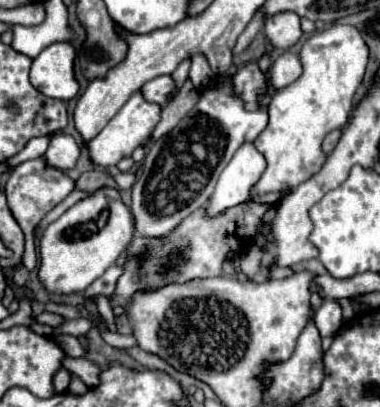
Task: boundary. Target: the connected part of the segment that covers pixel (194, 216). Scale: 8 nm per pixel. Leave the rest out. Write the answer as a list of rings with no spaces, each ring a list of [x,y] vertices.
[[[249,201],[247,205],[237,205],[235,209],[227,209],[223,217],[203,217],[203,209],[197,209],[187,217],[179,229],[175,229],[165,239],[153,237],[135,237],[129,247],[129,261],[125,263],[125,273],[117,281],[117,289],[113,295],[113,311],[115,315],[123,315],[127,309],[127,301],[131,293],[139,289],[155,289],[155,285],[167,285],[167,281],[191,281],[195,277],[219,277],[223,275],[223,261],[227,259],[229,249],[239,251],[241,243],[251,241],[259,231],[261,217],[267,209],[263,205],[255,205]]]

